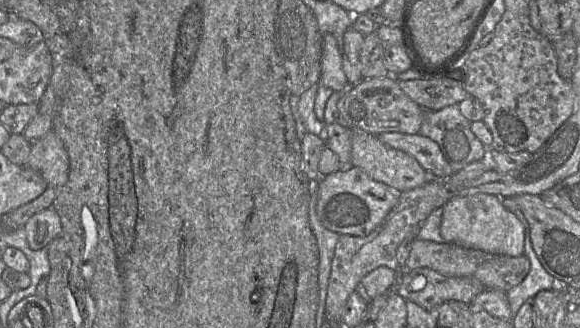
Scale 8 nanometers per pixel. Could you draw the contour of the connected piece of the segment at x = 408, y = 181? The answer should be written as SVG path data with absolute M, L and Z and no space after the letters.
M360 129L350 130L351 165L362 169L373 180L387 185L397 193L420 187L430 180L431 176L412 156L384 145L375 135Z

